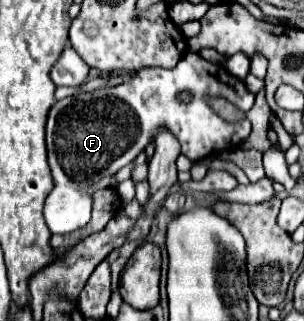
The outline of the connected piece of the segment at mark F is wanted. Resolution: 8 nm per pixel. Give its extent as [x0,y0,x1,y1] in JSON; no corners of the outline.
[44,51,254,235]

